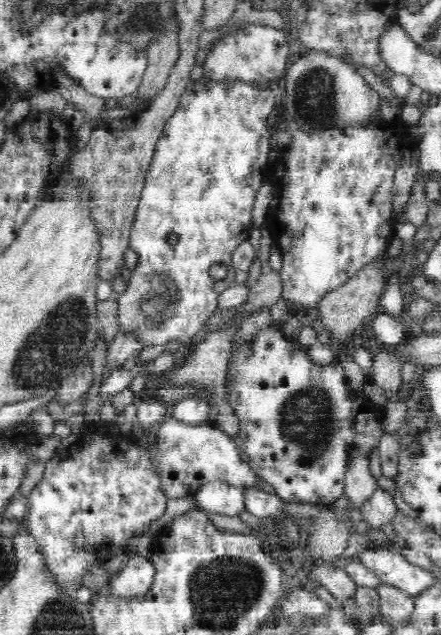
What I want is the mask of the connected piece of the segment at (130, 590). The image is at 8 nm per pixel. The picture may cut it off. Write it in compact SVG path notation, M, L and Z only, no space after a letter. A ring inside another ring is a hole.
M138 554L137 556L134 556L132 560L128 560L127 565L121 569L121 571L111 574L108 590L93 593L115 595L115 598L135 598L137 595L143 595L151 589L156 573L156 566L150 562L149 557L144 554Z

